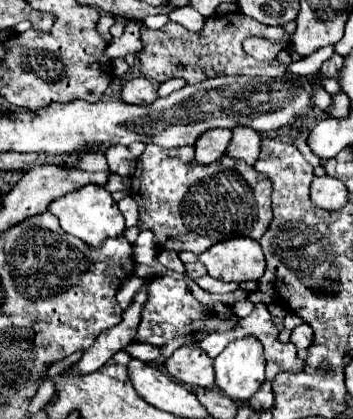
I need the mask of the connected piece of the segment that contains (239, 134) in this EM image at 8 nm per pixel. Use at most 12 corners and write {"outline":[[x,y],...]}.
{"outline":[[235,127],[225,153],[255,165],[263,135],[249,127]]}

